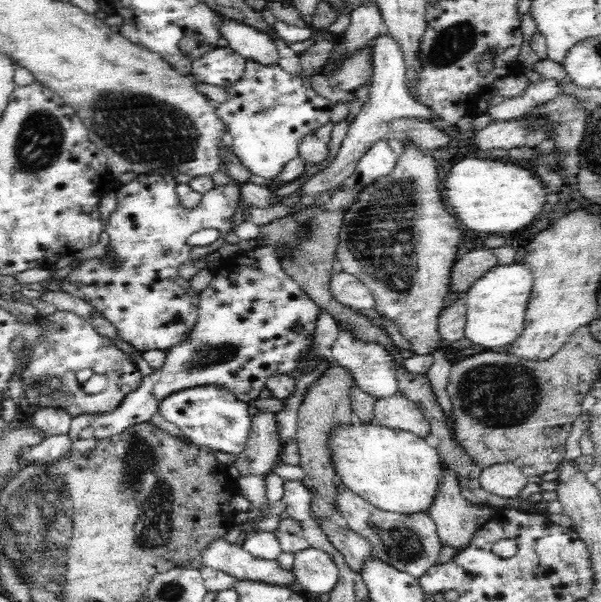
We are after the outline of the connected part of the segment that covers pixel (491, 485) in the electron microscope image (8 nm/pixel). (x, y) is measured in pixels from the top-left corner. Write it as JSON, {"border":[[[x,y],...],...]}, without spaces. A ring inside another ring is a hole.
{"border":[[[513,462],[483,468],[479,476],[482,488],[493,495],[514,499],[527,484],[527,476]]]}

